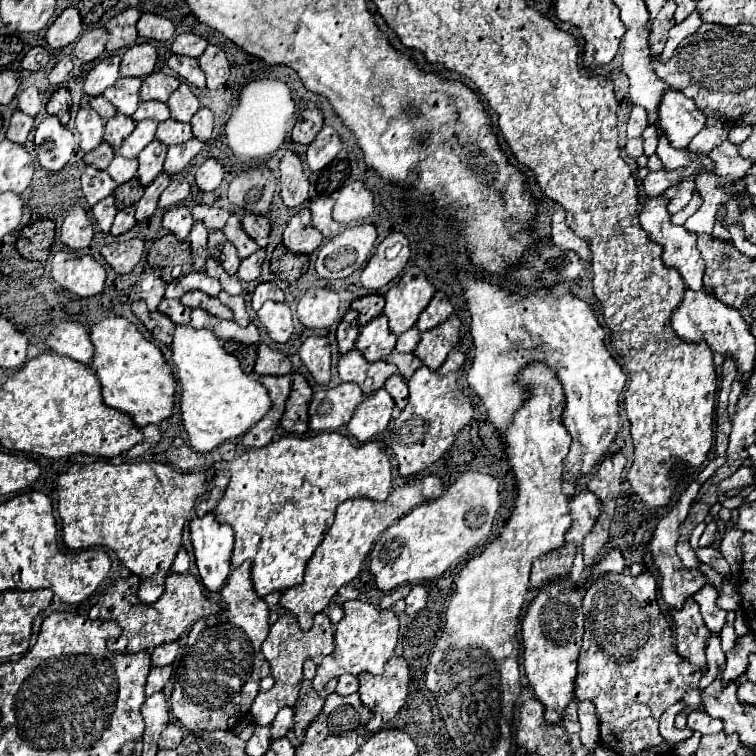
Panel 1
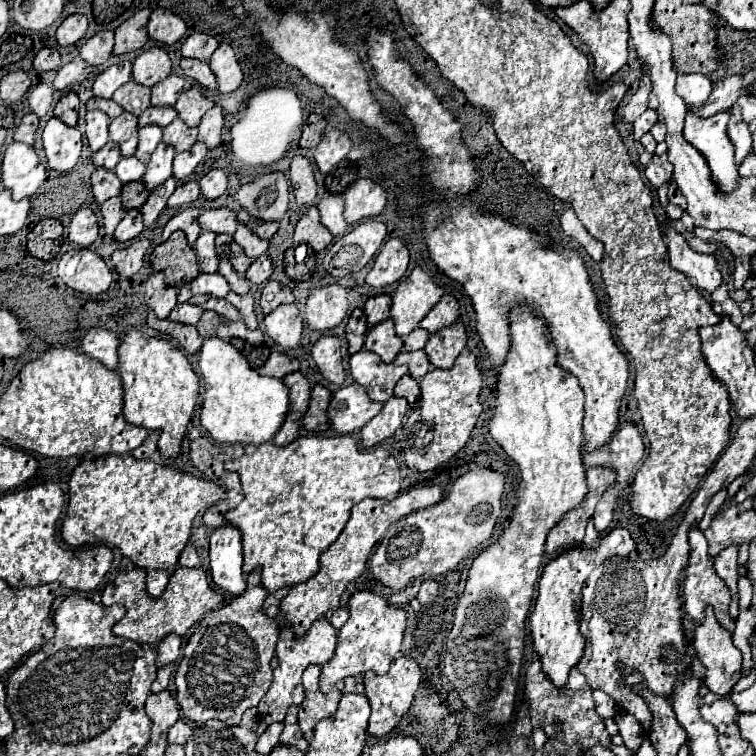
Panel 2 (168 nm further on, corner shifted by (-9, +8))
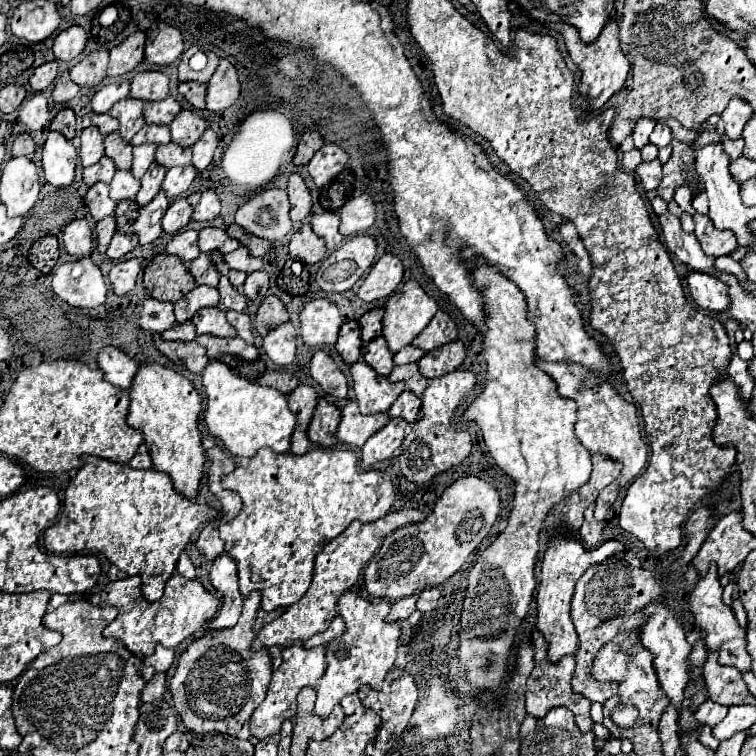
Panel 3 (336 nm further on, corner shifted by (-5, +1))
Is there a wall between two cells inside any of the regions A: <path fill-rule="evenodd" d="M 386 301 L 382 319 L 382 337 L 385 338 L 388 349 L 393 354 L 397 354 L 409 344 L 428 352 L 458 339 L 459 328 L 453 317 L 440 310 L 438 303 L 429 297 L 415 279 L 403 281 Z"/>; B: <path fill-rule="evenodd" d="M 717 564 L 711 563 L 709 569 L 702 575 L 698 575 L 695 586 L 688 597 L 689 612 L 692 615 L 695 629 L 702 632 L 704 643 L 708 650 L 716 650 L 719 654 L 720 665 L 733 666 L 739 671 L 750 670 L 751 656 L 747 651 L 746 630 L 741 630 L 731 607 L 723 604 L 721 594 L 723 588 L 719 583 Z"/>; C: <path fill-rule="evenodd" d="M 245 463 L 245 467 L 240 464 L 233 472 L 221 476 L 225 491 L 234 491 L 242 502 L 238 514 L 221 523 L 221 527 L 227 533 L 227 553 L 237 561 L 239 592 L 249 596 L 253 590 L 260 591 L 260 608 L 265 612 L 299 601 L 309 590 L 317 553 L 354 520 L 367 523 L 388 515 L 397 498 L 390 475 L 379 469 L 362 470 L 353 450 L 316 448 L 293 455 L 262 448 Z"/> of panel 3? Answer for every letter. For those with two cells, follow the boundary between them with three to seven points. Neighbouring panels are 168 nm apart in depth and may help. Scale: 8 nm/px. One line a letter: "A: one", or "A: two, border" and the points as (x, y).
A: two, border (438, 308), (426, 325), (412, 339), (412, 343)
B: one
C: one

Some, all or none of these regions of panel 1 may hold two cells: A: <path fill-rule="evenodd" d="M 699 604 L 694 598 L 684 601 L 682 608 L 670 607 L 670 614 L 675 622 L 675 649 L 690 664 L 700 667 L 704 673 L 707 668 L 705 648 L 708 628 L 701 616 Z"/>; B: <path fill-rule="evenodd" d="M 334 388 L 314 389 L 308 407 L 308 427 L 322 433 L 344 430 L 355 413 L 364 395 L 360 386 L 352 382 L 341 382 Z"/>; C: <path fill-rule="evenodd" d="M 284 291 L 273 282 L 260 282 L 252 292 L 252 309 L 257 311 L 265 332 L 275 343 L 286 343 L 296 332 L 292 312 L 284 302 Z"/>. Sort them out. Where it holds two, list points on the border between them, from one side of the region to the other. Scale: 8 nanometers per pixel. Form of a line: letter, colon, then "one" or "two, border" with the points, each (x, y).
A: one
B: one
C: two, border (283, 302), (268, 299), (256, 310)

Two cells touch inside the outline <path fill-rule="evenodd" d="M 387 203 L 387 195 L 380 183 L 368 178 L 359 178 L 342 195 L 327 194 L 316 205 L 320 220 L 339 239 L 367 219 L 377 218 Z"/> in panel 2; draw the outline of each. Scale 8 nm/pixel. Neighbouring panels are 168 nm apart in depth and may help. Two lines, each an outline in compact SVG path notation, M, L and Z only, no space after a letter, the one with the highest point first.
M370 177L359 178L343 195L344 220L352 226L377 218L387 203L384 187Z
M327 194L327 198L323 197L319 204L316 205L316 208L319 209L323 226L333 234L335 240L341 238L353 228L352 225L344 220L343 194Z

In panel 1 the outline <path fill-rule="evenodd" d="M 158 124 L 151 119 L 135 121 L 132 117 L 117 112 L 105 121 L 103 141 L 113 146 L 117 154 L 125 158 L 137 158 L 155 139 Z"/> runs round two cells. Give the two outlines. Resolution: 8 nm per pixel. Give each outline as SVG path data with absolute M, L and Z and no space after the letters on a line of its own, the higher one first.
M117 112L111 119L105 121L103 141L108 142L117 151L135 126L135 120L132 117Z
M143 119L143 121L135 121L135 124L133 132L123 140L117 150L117 154L125 158L132 159L140 155L140 152L155 139L159 123L151 119Z

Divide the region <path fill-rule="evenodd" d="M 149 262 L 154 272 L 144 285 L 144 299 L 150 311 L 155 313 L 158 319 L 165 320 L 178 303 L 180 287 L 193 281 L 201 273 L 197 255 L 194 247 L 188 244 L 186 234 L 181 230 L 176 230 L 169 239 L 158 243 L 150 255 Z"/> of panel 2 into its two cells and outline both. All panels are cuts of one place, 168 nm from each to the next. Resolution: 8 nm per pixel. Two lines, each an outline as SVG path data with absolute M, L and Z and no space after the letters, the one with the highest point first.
M181 230L158 243L149 262L154 272L163 272L165 283L170 287L184 286L201 273L195 249L188 244L186 234Z
M153 272L144 289L144 299L150 311L160 320L168 319L169 313L178 303L180 287L167 286L163 272Z

